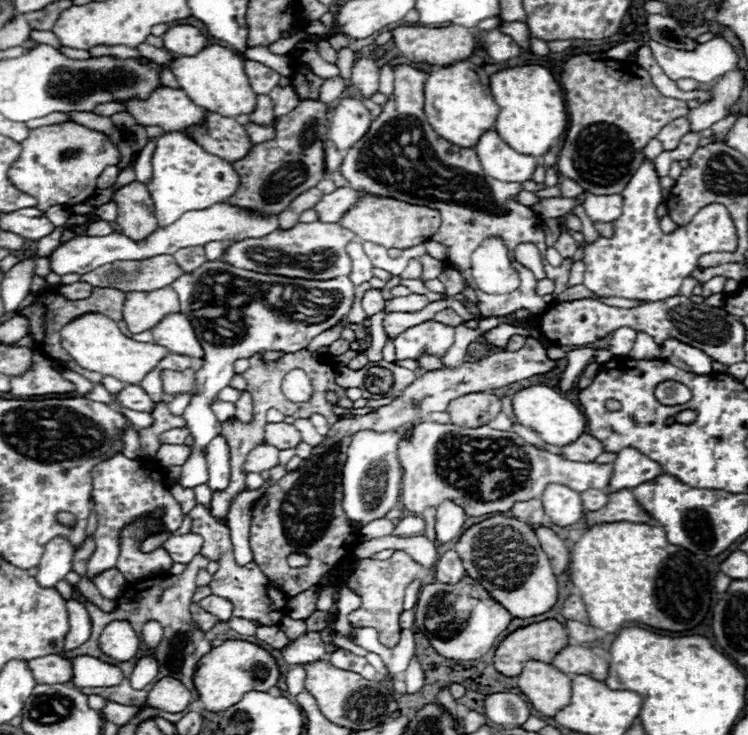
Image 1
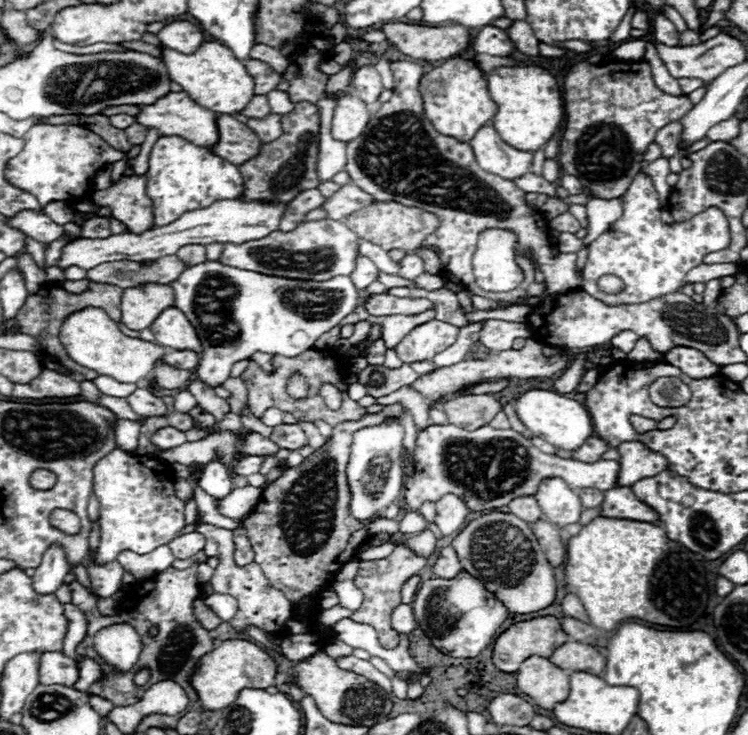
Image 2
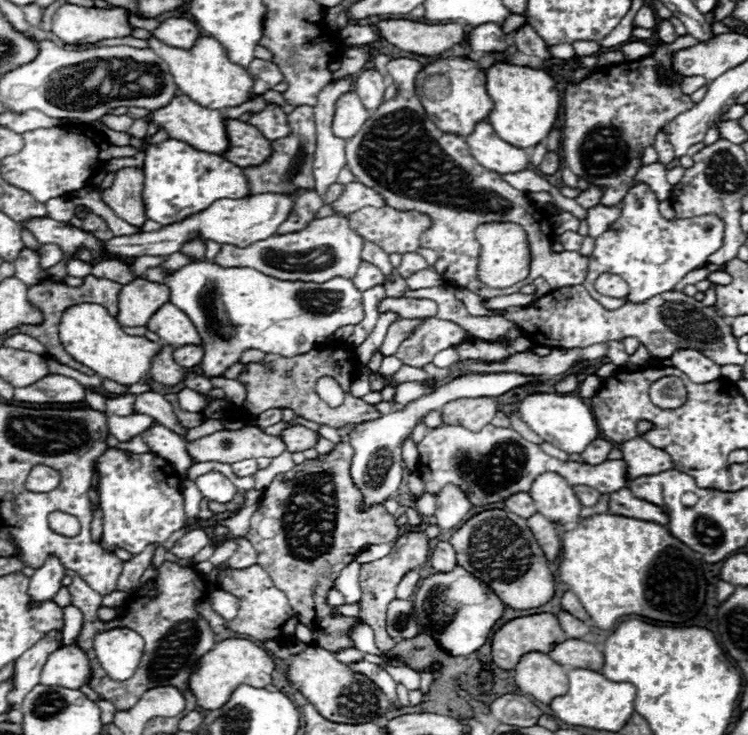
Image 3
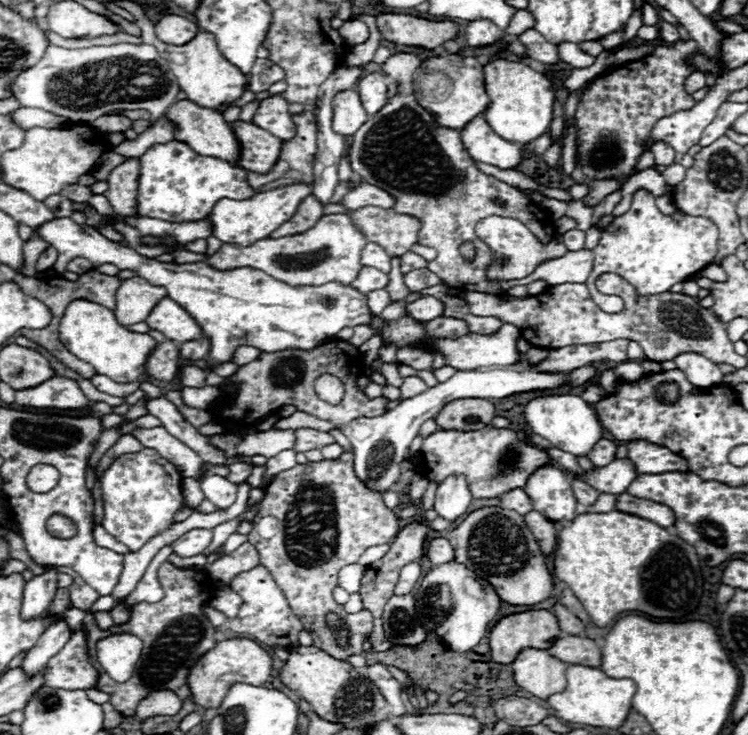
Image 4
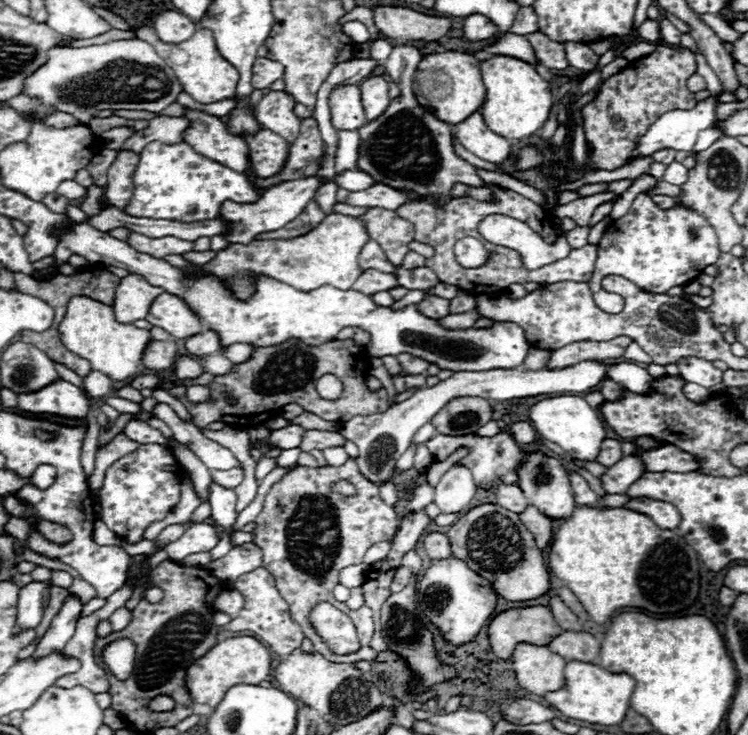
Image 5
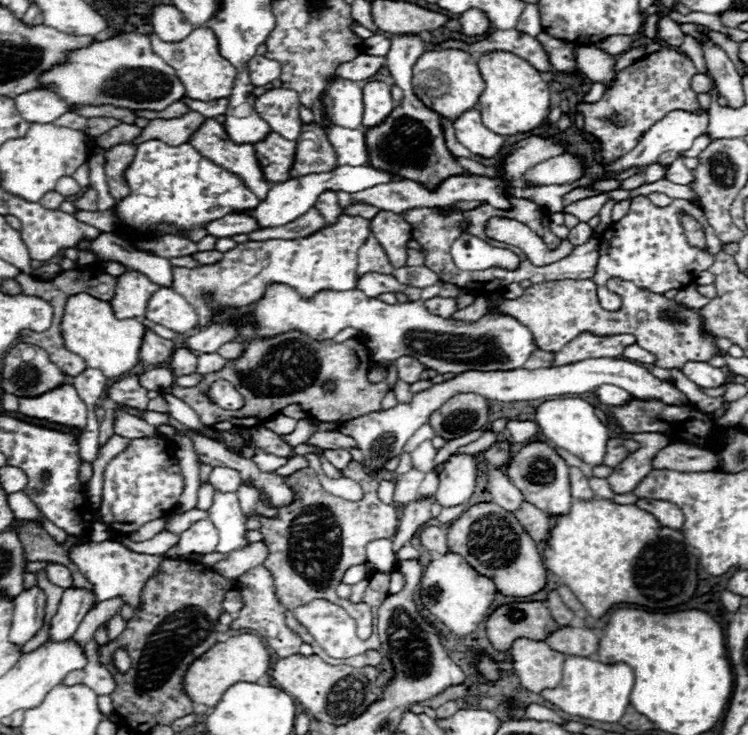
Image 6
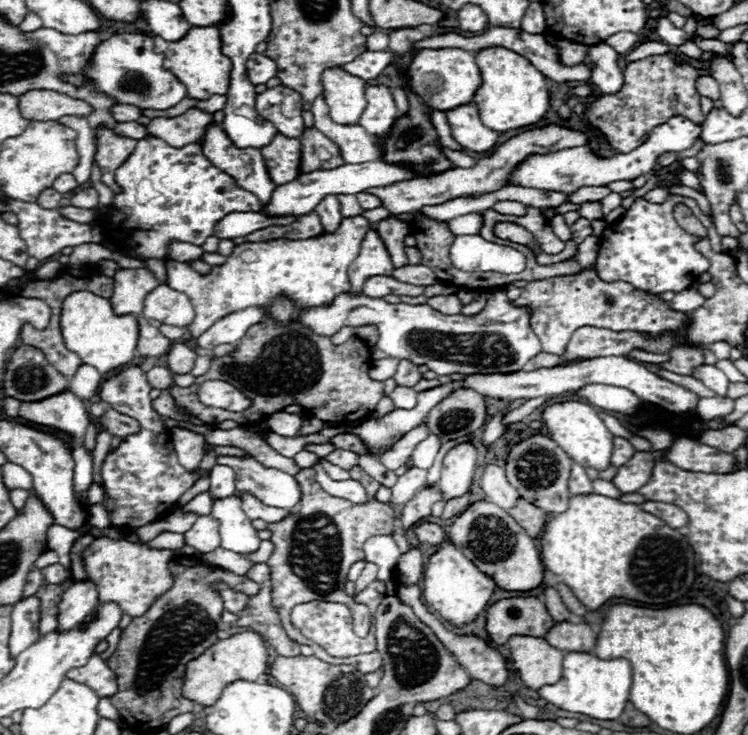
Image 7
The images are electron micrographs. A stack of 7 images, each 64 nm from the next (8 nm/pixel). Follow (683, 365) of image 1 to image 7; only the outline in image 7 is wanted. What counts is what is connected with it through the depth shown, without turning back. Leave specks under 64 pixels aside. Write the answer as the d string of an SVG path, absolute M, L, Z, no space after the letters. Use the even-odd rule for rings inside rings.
M702 364L700 368L696 368L696 372L692 374L694 378L698 378L706 388L714 390L716 396L724 398L726 396L726 390L728 390L728 384L730 380L726 378L726 374L722 370L718 370L716 366L710 366L710 364Z

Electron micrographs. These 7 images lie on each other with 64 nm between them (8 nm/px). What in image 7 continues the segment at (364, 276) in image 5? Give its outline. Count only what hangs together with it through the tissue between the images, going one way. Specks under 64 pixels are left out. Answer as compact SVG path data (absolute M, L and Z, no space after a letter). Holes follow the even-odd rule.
M374 276L372 280L368 280L368 284L364 286L364 294L370 298L384 298L388 294L396 294L396 296L420 296L424 294L422 286L414 286L414 284L406 284L406 282L398 282L392 276Z

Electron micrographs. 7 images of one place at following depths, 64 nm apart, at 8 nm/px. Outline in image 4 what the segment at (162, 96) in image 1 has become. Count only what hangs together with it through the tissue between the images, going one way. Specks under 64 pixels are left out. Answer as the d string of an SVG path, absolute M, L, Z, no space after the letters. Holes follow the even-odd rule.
M180 100L176 104L172 104L172 108L168 108L168 112L164 114L168 116L172 122L176 122L176 140L190 144L198 154L204 156L214 156L220 160L226 160L234 166L238 166L238 158L240 158L240 142L236 138L236 134L232 132L232 126L224 122L222 114L208 110L208 108L200 108L198 104L192 104L190 100Z

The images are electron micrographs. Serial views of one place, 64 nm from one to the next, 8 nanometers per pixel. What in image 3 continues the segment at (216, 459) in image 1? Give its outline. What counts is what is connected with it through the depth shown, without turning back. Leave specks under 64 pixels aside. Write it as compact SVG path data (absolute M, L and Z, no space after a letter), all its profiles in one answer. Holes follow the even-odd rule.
M208 472L208 474L198 476L196 486L208 500L214 500L220 504L230 502L236 494L236 486L226 476L222 476L220 472Z

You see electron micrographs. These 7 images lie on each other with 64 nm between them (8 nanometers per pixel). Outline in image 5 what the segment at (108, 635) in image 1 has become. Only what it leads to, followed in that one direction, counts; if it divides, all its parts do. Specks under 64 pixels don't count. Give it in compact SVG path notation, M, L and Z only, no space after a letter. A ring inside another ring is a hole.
M120 639L108 645L104 650L104 662L116 678L128 678L134 668L136 645L129 639Z

